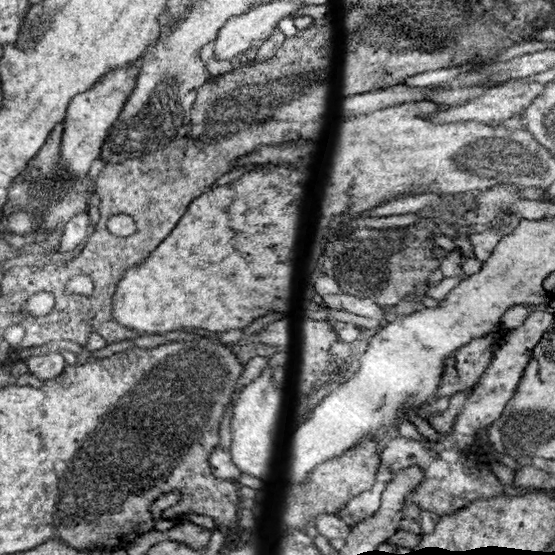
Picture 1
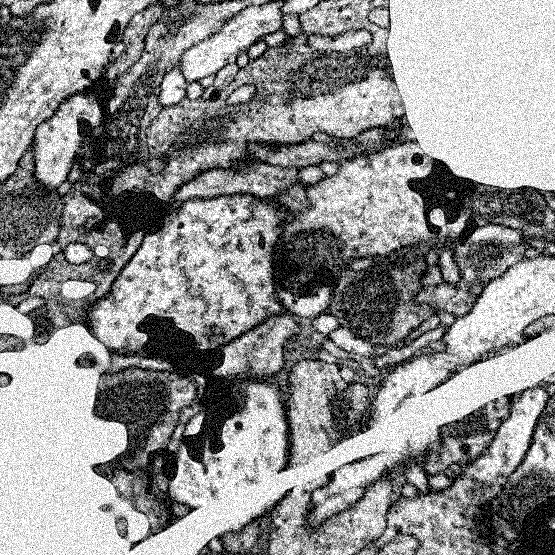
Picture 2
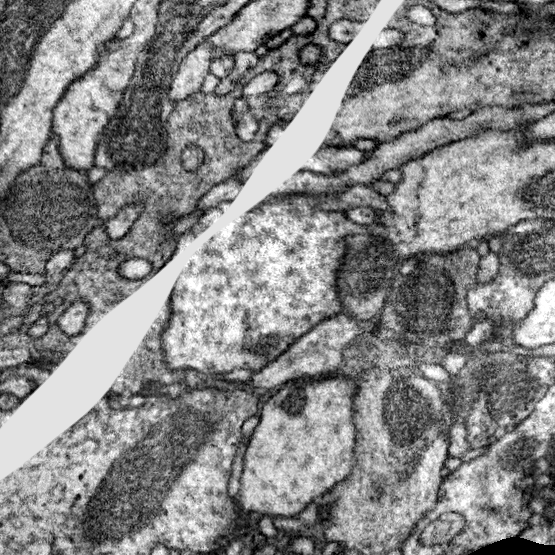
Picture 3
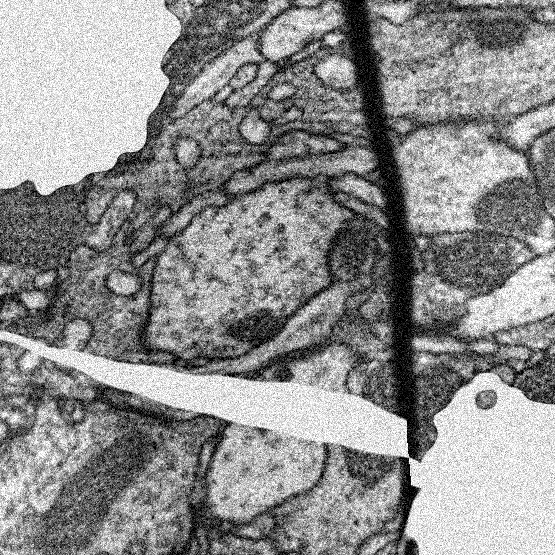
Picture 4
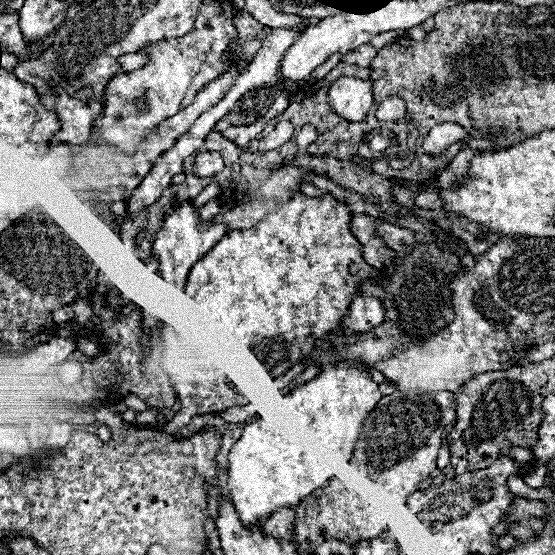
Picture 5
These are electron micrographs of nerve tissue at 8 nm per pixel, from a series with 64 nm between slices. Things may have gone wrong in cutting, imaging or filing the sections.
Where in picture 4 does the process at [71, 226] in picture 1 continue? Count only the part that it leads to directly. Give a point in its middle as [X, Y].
[45, 282]

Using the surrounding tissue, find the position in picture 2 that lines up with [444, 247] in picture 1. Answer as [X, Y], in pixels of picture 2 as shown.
[441, 289]

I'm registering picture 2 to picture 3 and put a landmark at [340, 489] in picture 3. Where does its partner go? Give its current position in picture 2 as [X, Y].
[283, 501]

